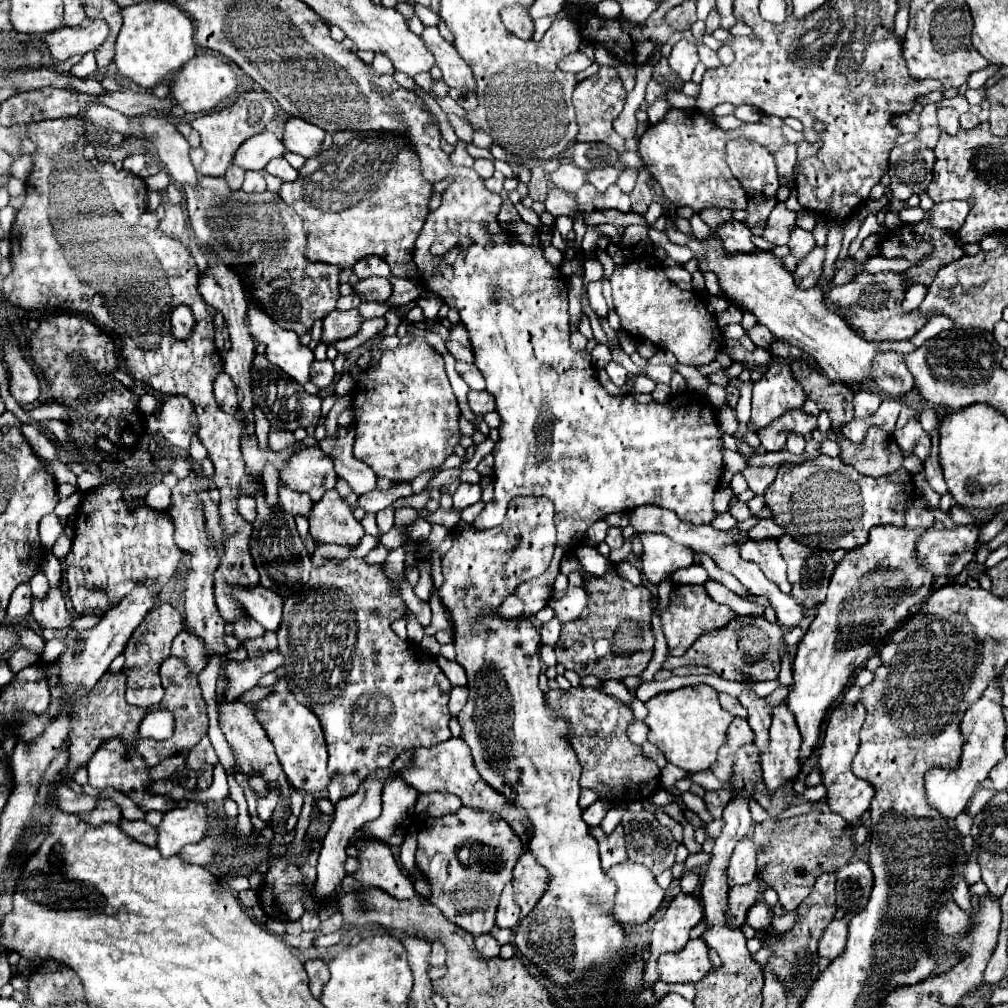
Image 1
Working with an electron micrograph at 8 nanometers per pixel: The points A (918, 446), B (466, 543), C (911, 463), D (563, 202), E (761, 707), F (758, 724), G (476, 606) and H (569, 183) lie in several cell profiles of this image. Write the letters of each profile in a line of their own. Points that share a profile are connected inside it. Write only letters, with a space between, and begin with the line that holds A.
A
B G
C
D
E F
H

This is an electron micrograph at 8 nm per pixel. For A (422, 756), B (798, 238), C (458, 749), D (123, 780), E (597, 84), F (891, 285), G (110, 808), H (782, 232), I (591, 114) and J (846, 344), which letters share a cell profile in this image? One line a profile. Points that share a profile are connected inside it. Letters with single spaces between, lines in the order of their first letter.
A C
B
D
E I
F
G
H
J

